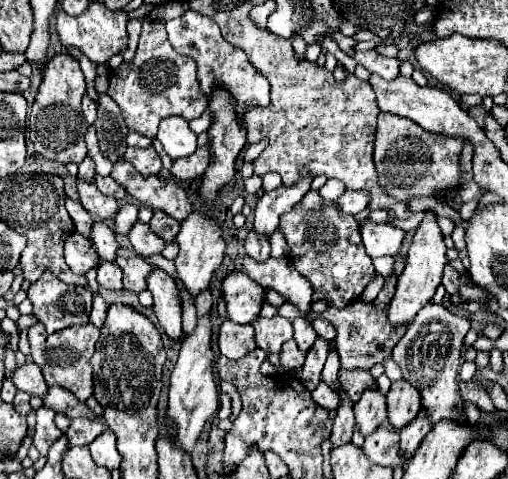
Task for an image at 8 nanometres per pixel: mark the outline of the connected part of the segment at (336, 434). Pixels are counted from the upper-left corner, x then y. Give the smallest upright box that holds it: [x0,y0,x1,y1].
[331,383,355,447]

